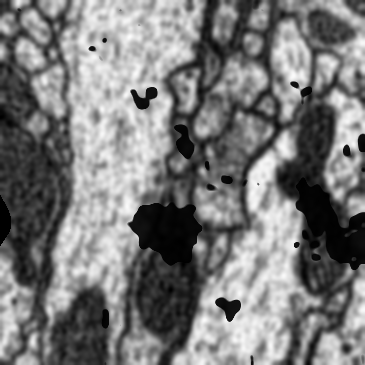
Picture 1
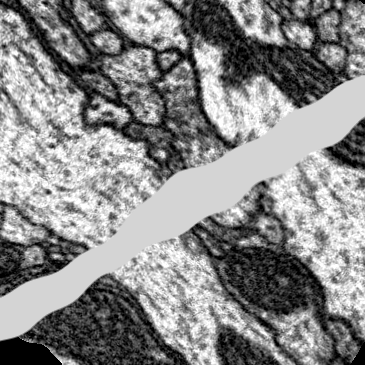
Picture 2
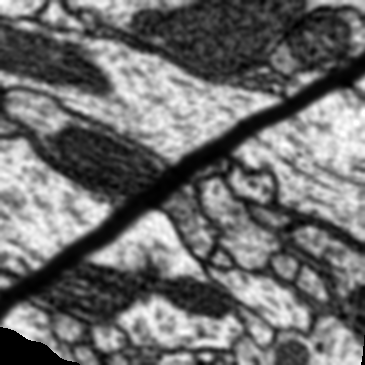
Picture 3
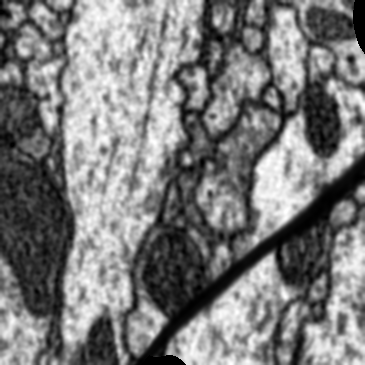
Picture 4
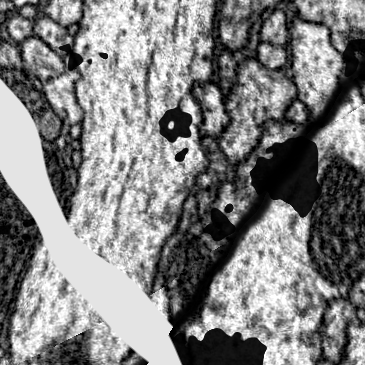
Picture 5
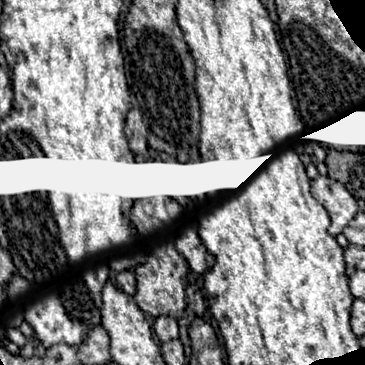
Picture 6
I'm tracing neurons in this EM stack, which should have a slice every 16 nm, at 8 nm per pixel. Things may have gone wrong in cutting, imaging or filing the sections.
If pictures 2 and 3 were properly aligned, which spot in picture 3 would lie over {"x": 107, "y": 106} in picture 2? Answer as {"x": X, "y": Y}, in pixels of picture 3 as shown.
{"x": 254, "y": 193}

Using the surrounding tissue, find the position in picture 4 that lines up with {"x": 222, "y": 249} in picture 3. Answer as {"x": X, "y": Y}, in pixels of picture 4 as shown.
{"x": 261, "y": 96}

